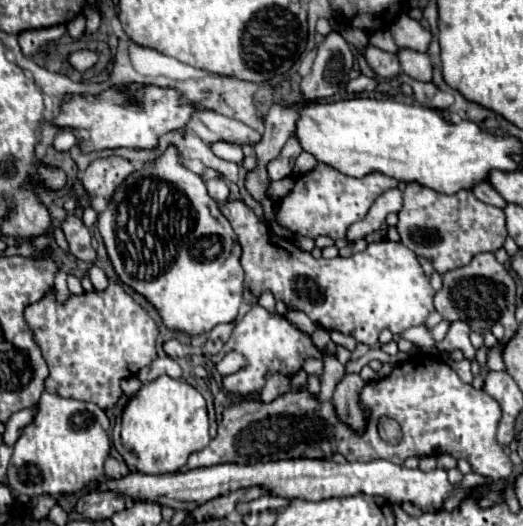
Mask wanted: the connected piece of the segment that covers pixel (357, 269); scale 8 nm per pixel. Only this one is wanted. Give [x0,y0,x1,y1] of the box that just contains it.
[222,200,434,346]

